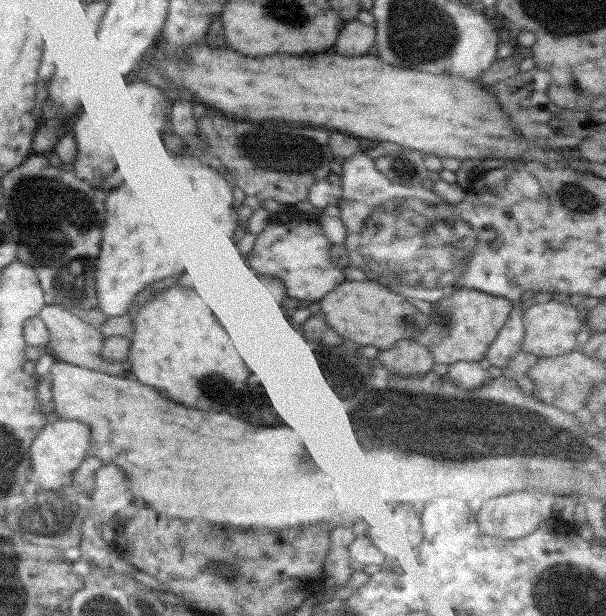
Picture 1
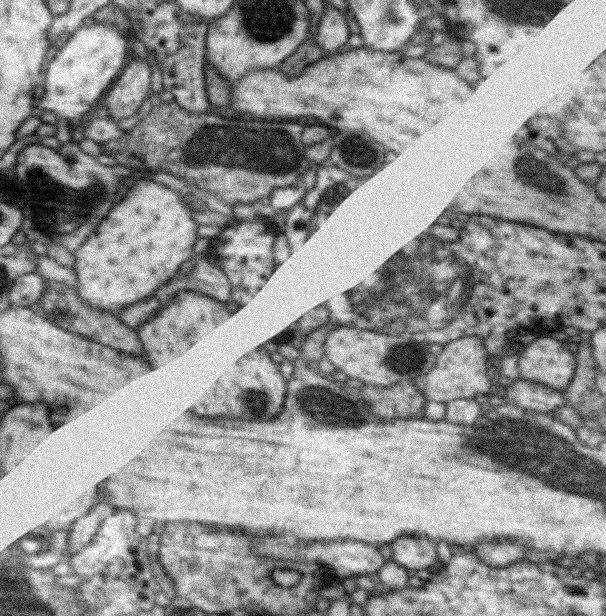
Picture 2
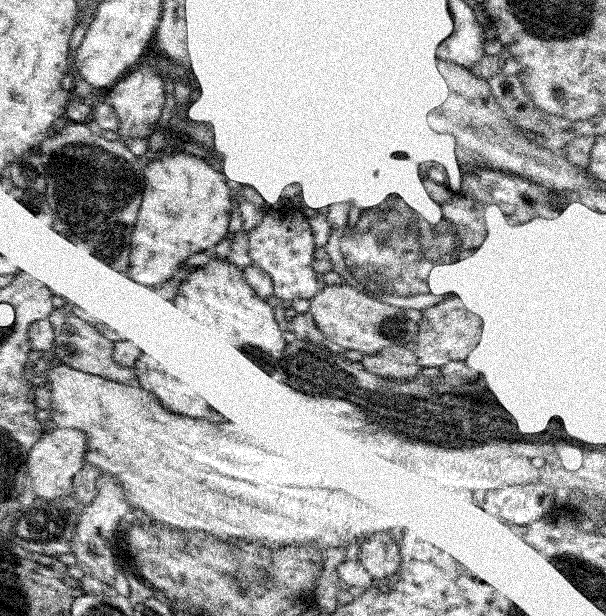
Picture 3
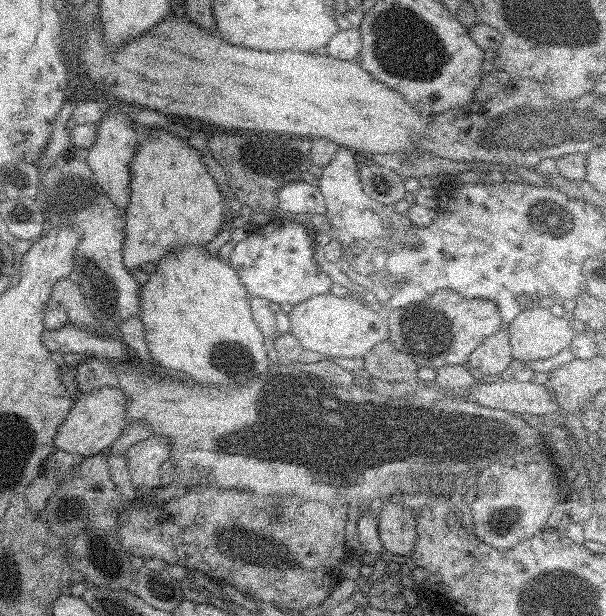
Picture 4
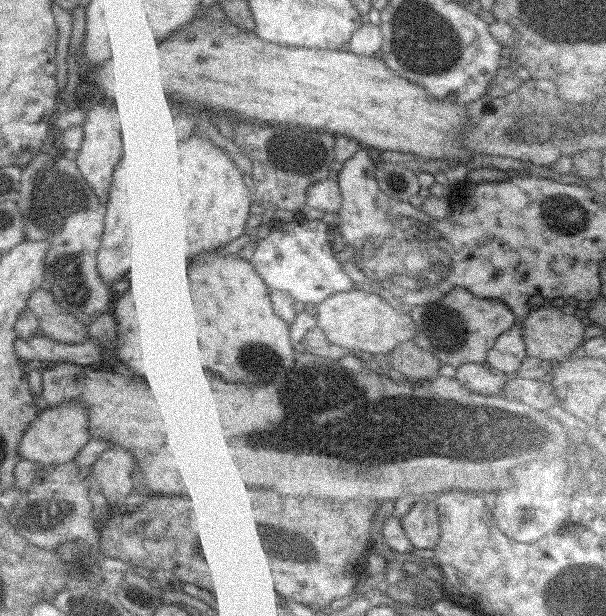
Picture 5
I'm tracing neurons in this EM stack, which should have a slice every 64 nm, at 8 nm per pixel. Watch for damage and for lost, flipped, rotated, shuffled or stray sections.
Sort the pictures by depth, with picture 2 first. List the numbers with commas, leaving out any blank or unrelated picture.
2, 3, 1, 5, 4

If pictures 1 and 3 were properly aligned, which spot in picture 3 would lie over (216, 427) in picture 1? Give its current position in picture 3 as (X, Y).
(223, 435)

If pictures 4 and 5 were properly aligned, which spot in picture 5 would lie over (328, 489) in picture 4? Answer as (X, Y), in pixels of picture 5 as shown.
(355, 483)

